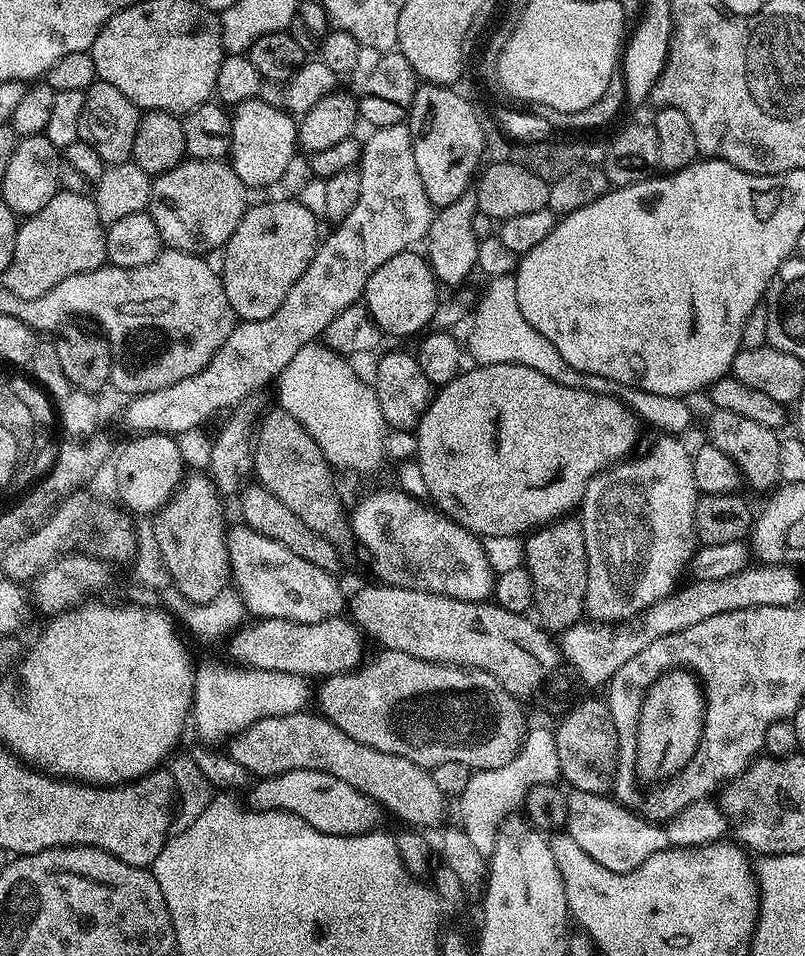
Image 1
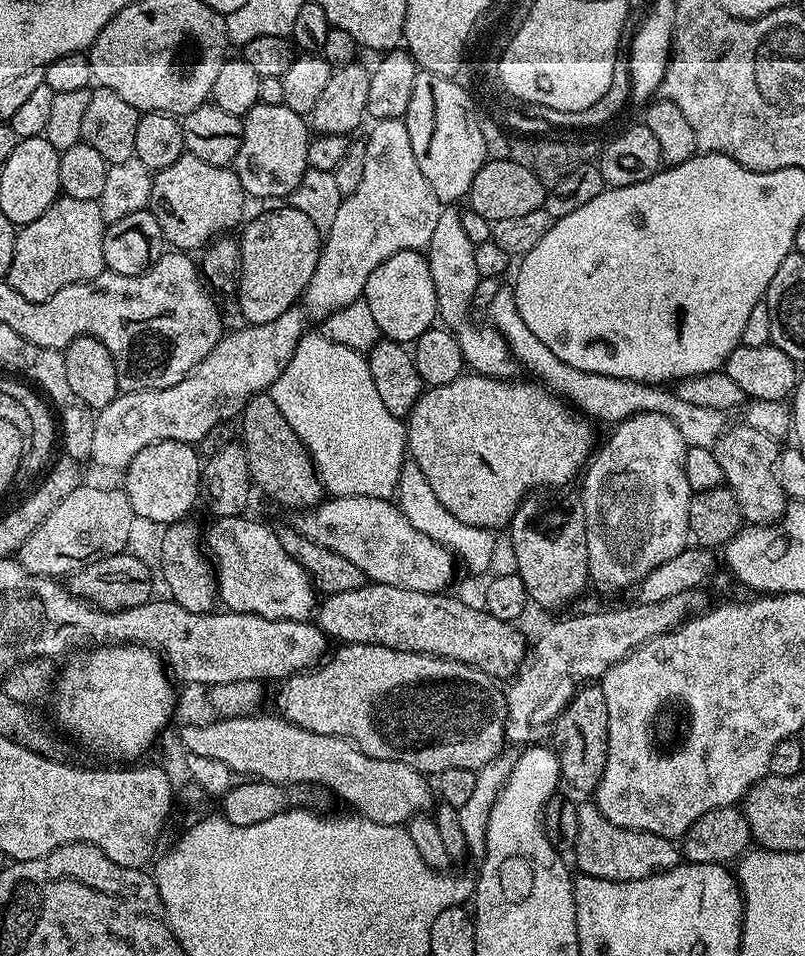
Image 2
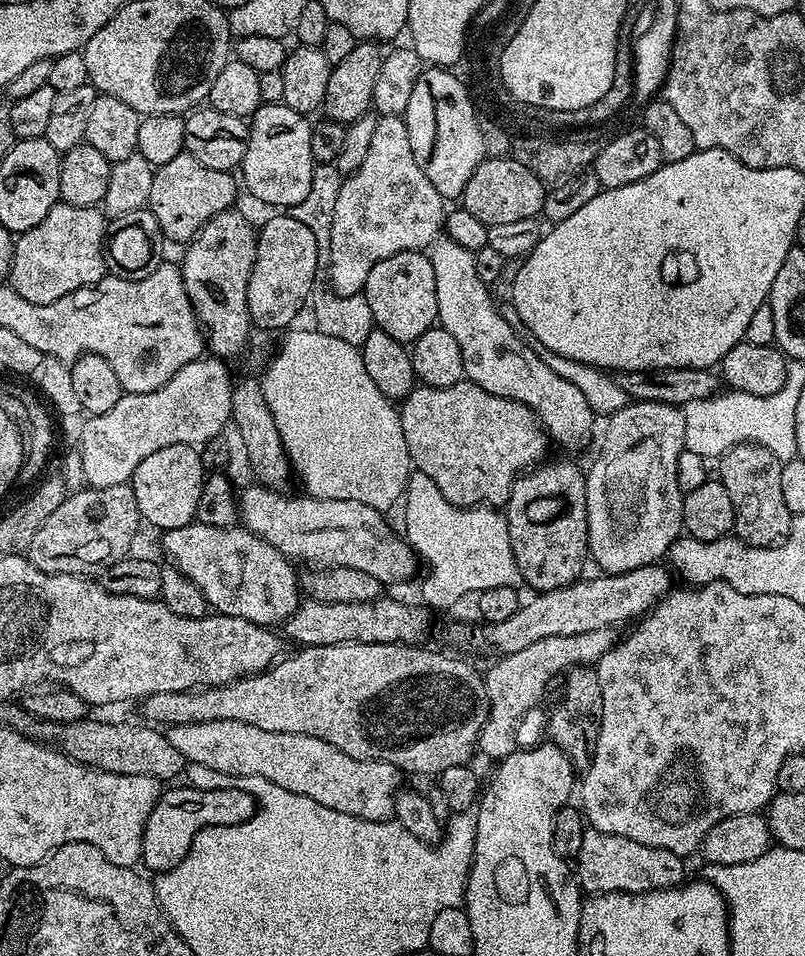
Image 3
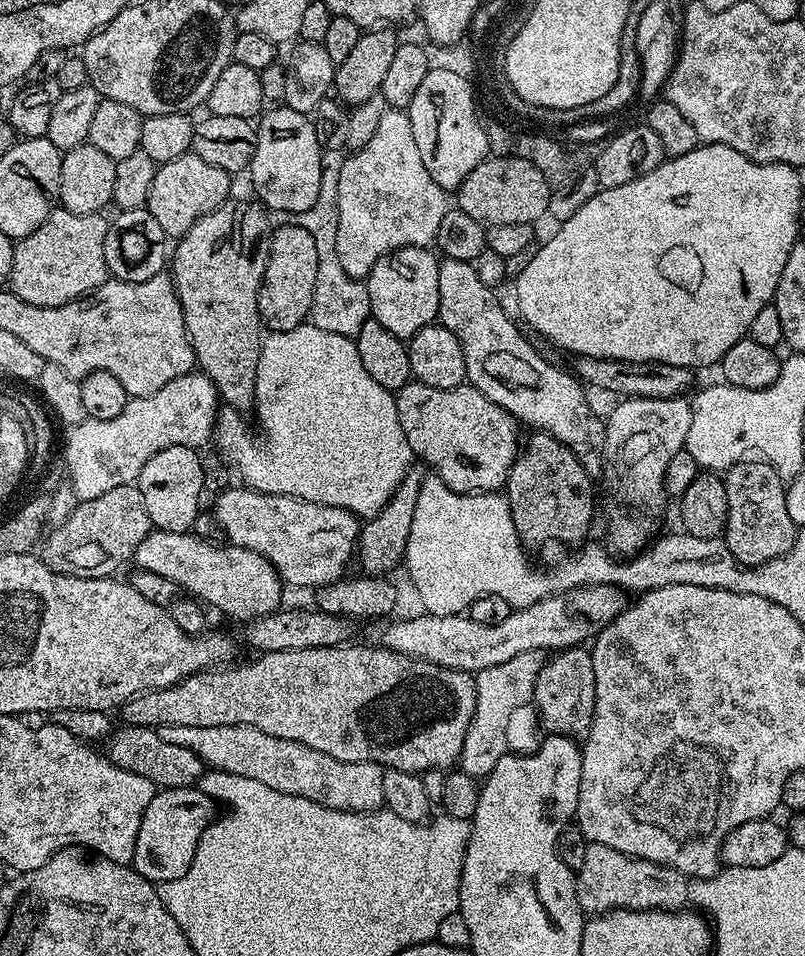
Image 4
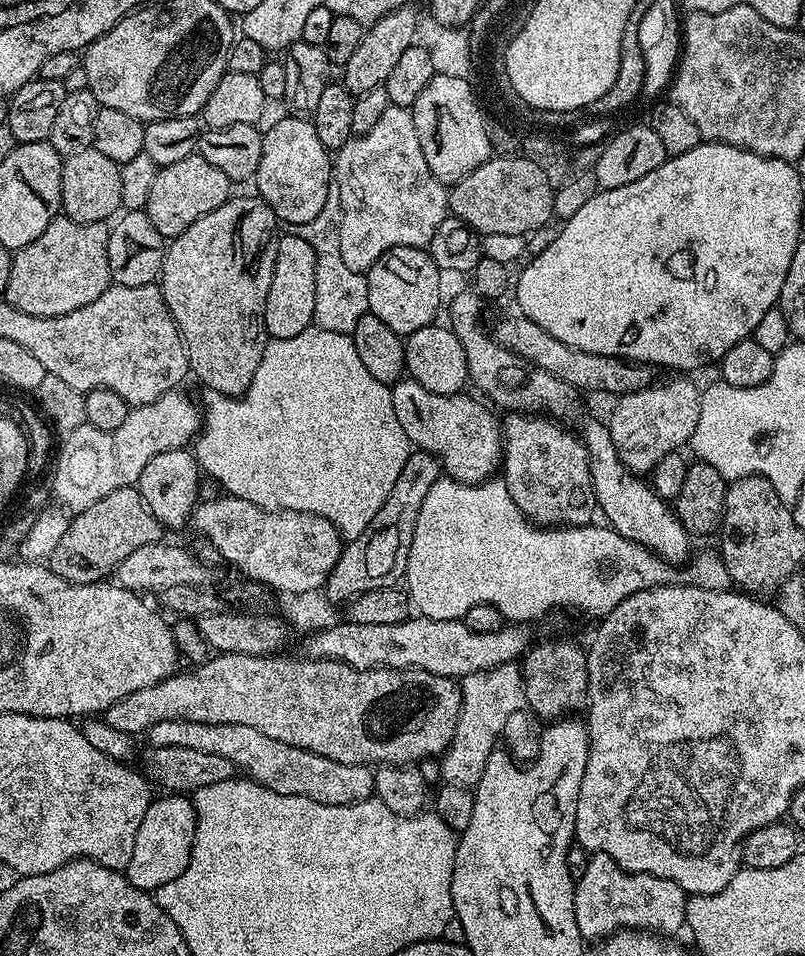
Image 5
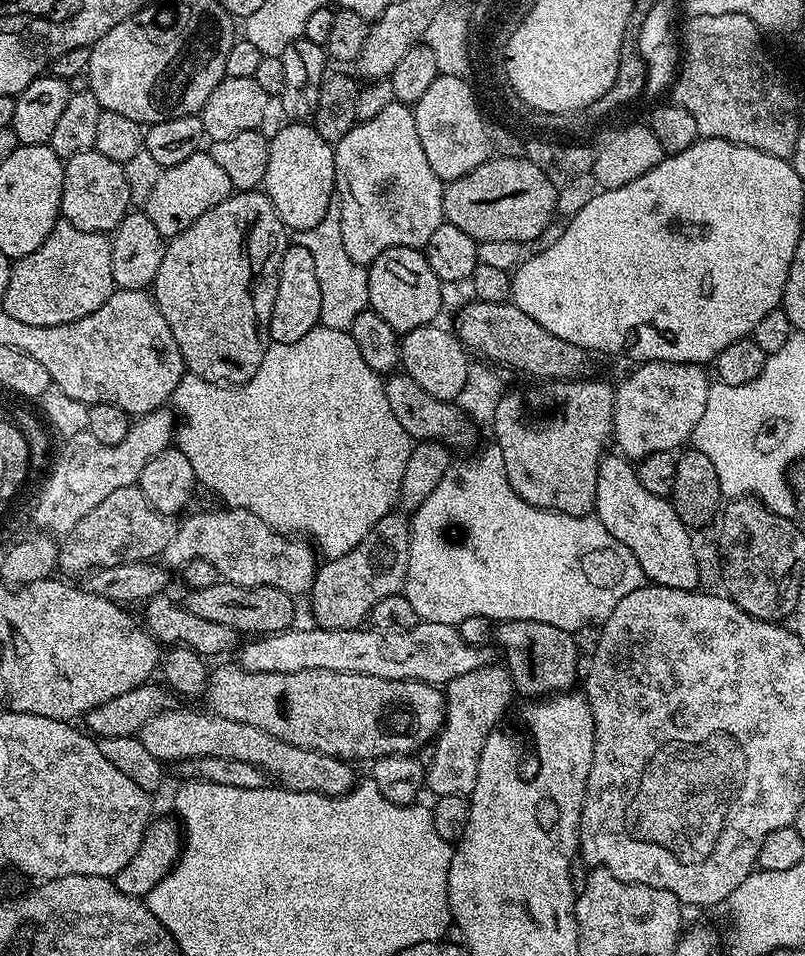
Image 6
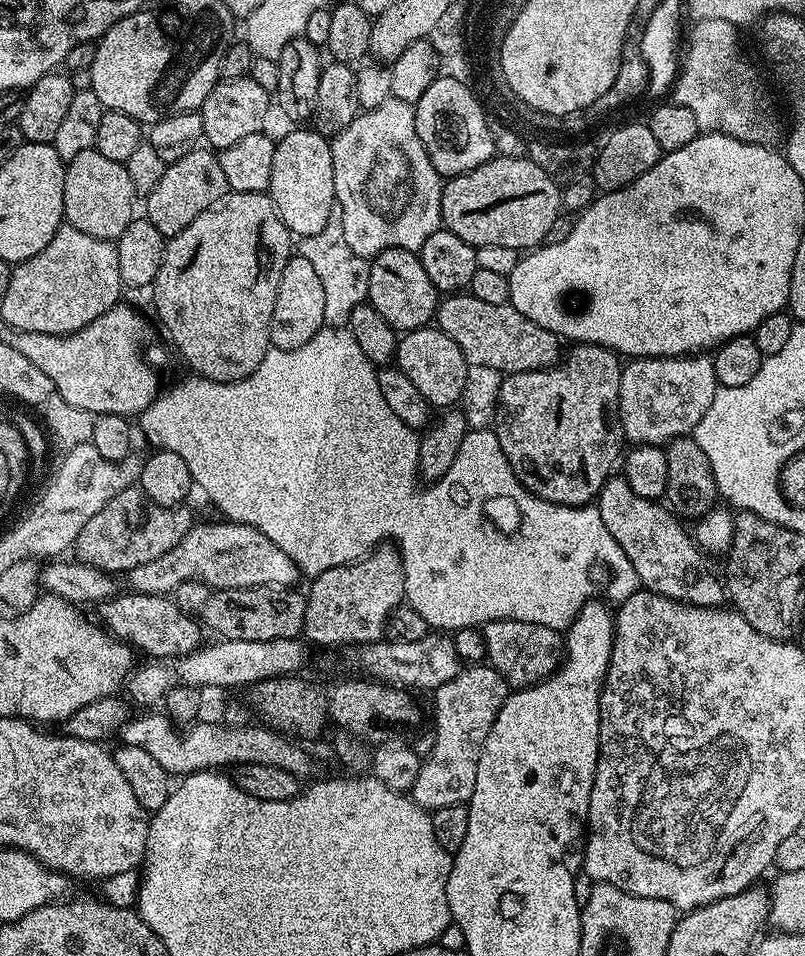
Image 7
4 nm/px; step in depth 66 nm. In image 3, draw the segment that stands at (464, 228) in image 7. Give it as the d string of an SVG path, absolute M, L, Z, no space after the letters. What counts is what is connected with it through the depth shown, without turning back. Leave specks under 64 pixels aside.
M508 156L496 159L485 158L470 174L470 182L466 182L466 190L462 197L462 207L470 210L478 222L494 226L515 222L521 218L537 218L544 211L545 184L522 162Z

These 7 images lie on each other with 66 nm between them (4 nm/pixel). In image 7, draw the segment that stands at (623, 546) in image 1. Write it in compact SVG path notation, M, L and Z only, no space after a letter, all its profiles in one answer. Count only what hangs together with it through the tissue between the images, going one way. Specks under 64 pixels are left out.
M708 354L629 359L620 373L620 421L625 441L664 446L679 436L695 433L702 414L714 402L717 387Z

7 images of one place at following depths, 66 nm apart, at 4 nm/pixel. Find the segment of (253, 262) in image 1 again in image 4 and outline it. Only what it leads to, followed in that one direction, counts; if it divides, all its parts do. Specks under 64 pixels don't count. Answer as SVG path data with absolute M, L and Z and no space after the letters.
M300 222L284 224L271 233L268 241L268 261L264 284L258 294L261 325L268 332L294 330L309 319L314 284L317 281L318 253L314 238Z

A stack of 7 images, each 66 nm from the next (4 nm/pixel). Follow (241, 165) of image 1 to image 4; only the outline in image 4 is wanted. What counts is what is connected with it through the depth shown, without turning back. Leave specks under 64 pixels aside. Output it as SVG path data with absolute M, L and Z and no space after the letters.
M272 106L259 117L255 129L256 145L250 165L252 184L256 187L255 199L273 213L307 212L318 201L326 165L324 160L320 161L322 150L318 146L318 134L314 134L311 119L293 108Z

